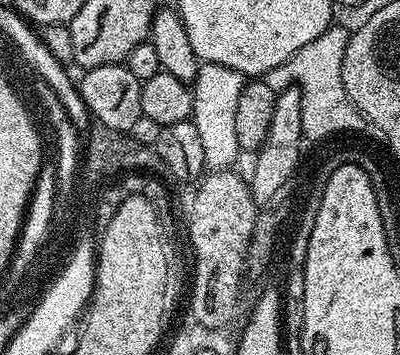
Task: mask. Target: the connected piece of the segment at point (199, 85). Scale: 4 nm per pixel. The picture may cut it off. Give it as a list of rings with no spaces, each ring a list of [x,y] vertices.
[[[203,63],[194,79],[194,115],[196,130],[200,130],[200,142],[204,142],[204,162],[210,170],[226,170],[240,155],[239,149],[232,146],[234,127],[236,126],[236,102],[242,93],[243,76],[228,66]]]

